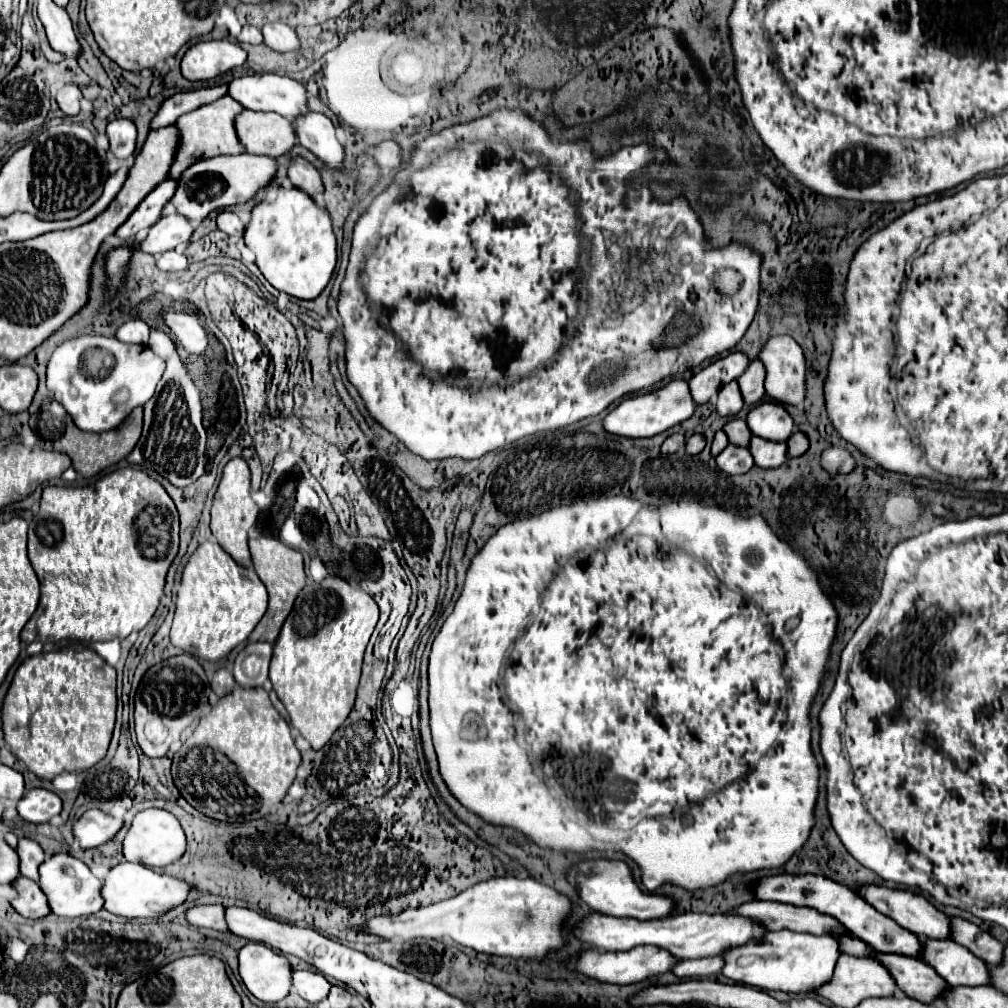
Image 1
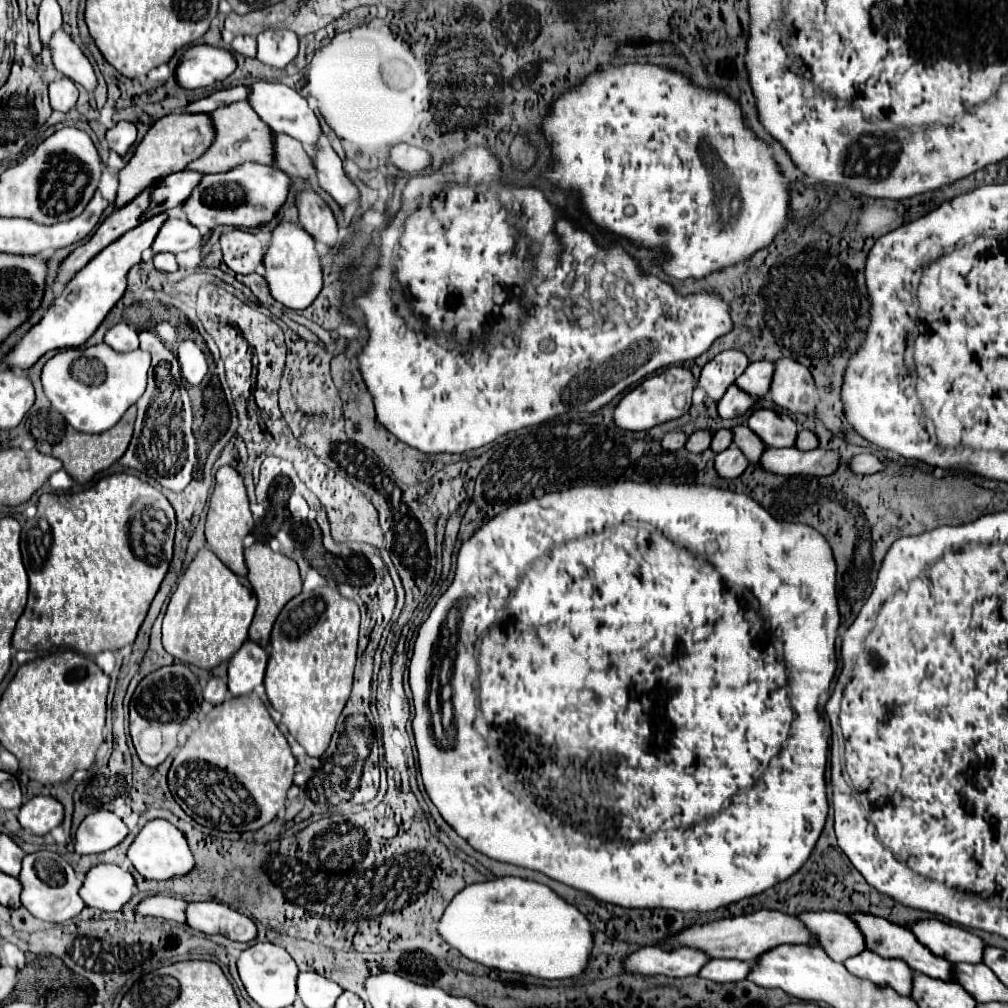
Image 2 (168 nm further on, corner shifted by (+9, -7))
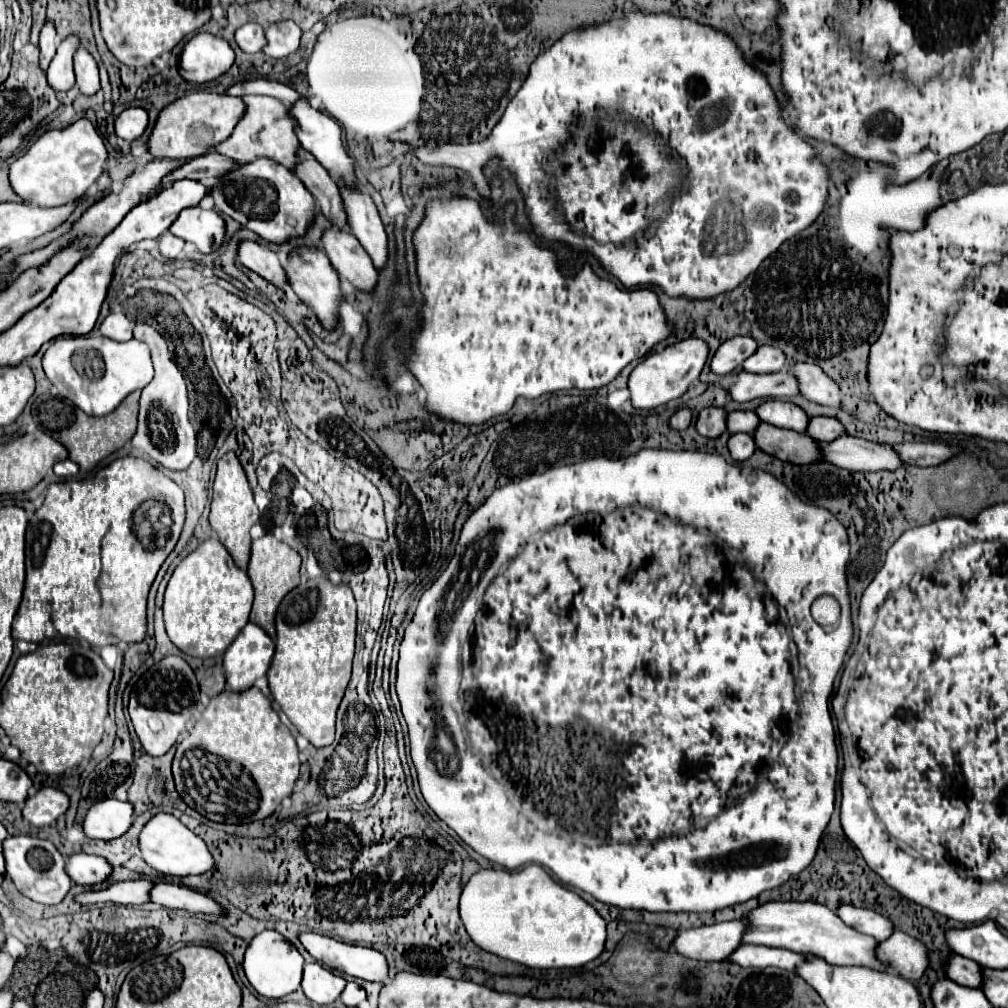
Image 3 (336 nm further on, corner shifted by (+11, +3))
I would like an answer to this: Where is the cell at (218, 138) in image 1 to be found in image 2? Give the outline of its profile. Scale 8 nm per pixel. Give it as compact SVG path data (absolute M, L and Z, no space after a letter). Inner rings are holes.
M233 102L229 106L223 106L215 112L209 112L209 118L215 128L215 140L209 146L209 150L199 156L195 162L187 166L187 170L195 170L201 174L209 172L223 172L231 170L233 166L239 166L243 162L259 162L259 164L271 164L273 162L273 132L257 118L257 114L247 106L247 102Z

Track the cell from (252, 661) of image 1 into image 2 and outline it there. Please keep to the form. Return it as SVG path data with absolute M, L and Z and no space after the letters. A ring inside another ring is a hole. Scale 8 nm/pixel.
M245 640L243 646L233 654L229 662L229 692L233 696L251 694L259 684L263 684L267 666L267 654L261 646Z

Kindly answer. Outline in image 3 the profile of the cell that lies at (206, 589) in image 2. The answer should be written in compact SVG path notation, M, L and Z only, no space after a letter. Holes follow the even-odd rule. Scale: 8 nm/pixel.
M211 536L175 568L165 590L165 628L181 652L195 658L213 658L223 654L249 622L251 604L253 586L247 572L237 568L219 538Z

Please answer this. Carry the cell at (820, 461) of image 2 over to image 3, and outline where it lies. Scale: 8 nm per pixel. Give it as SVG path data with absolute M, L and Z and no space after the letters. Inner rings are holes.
M849 434L839 436L833 444L825 444L825 448L829 448L827 462L855 472L877 472L877 470L893 472L905 466L893 444L869 442Z

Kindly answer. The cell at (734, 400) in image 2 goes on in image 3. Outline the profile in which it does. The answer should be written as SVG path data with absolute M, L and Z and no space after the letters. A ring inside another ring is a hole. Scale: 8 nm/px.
M743 370L733 378L729 394L735 402L747 402L755 398L793 398L799 396L799 382L789 372L749 374Z

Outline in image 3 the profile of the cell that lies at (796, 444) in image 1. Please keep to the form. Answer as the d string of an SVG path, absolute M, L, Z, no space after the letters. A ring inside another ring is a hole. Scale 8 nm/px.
M817 416L817 418L811 418L807 432L809 432L809 436L817 436L817 440L827 444L827 442L833 442L835 438L839 438L845 432L845 426L837 418Z

